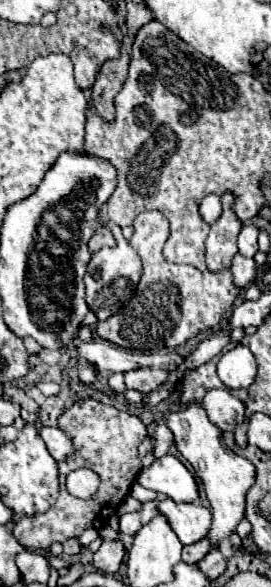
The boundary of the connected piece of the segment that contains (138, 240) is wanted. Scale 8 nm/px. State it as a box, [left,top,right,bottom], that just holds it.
[97,210,239,352]

